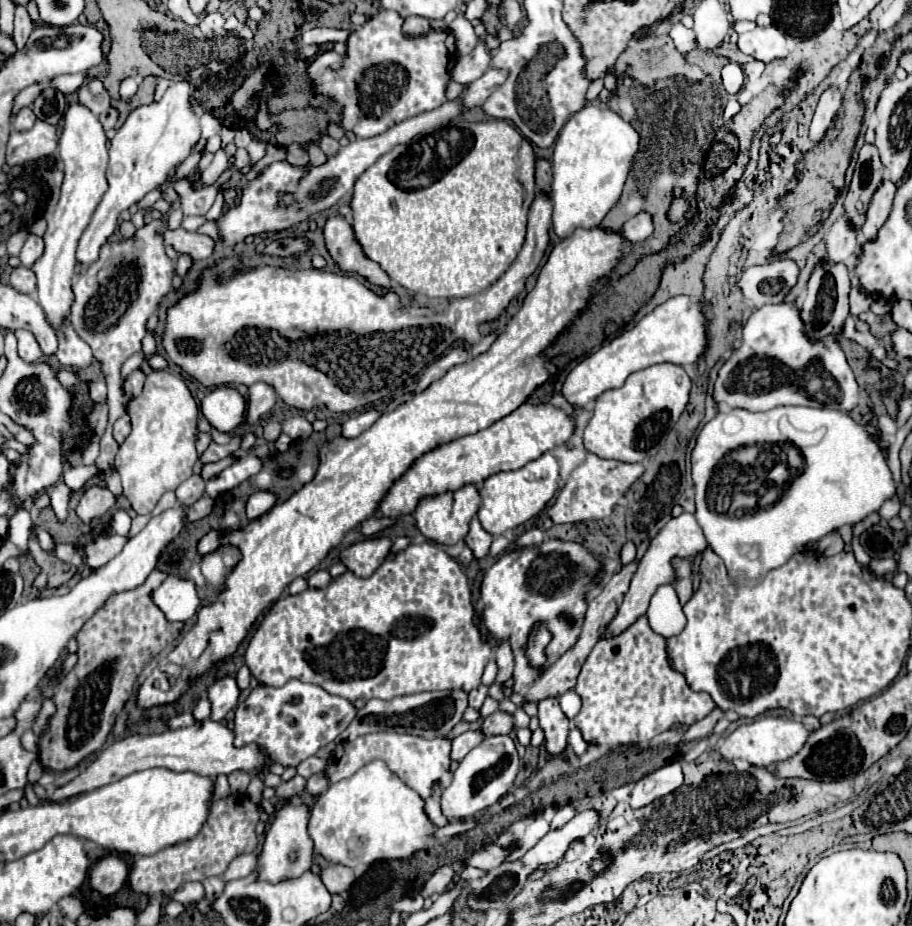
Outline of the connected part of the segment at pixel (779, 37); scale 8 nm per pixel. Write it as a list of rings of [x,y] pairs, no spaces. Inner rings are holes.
[[[754,28],[752,32],[748,32],[742,40],[742,52],[746,54],[750,50],[748,56],[762,60],[762,62],[772,62],[774,58],[784,58],[788,56],[788,46],[786,46],[786,36],[774,28]]]

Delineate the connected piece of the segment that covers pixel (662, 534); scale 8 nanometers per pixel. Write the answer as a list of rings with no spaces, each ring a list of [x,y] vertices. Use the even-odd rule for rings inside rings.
[[[680,514],[678,518],[672,518],[668,520],[668,524],[652,538],[650,542],[650,548],[646,550],[646,554],[640,558],[640,566],[632,578],[632,584],[630,584],[630,590],[626,592],[624,596],[624,602],[622,606],[618,608],[618,614],[614,616],[614,620],[606,626],[606,630],[602,632],[602,638],[614,638],[616,634],[622,634],[628,626],[632,626],[632,622],[636,622],[636,618],[644,616],[646,610],[648,610],[648,602],[652,598],[652,594],[656,592],[656,588],[660,584],[674,584],[674,568],[670,564],[670,560],[674,556],[680,556],[680,558],[690,558],[694,560],[694,556],[698,552],[702,552],[704,548],[708,546],[706,538],[704,538],[704,532],[700,528],[700,524],[696,522],[694,514]]]

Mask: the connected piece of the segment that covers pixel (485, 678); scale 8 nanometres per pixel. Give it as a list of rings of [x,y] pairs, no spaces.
[[[491,657],[485,667],[482,675],[481,683],[486,686],[490,686],[494,682],[498,673],[498,667],[494,657]]]

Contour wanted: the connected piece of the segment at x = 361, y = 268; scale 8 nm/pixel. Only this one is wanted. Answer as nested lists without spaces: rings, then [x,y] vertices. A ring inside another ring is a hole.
[[[334,214],[326,220],[324,238],[328,252],[342,270],[356,272],[374,284],[390,288],[388,274],[376,262],[366,258],[360,242],[356,242],[356,234],[352,234],[352,224],[344,216]]]

